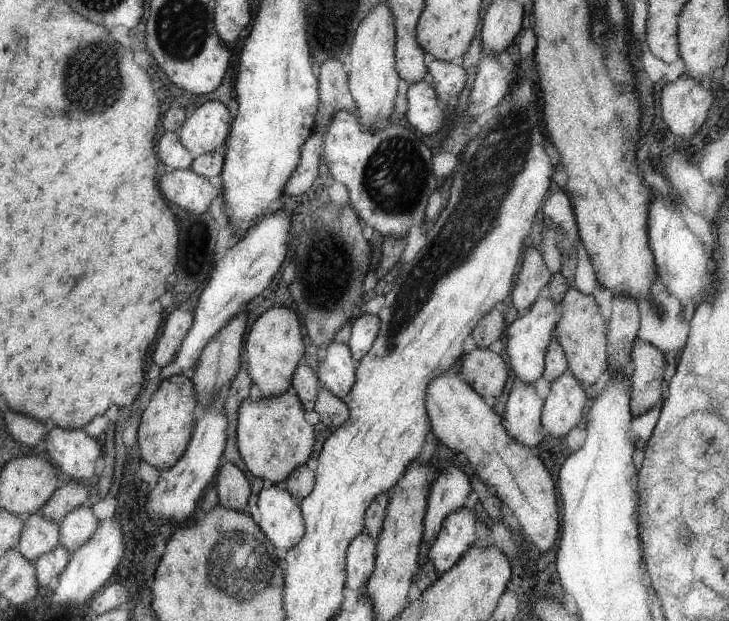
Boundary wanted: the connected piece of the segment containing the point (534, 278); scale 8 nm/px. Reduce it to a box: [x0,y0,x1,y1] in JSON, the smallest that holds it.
[512,245,553,311]

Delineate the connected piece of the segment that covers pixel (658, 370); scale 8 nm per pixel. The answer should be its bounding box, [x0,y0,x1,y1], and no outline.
[631,337,664,416]

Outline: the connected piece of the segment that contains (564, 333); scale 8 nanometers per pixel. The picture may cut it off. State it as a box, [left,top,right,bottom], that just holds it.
[553,289,610,386]

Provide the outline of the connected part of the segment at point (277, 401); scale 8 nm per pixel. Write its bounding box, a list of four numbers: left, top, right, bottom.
[236,363,321,486]

